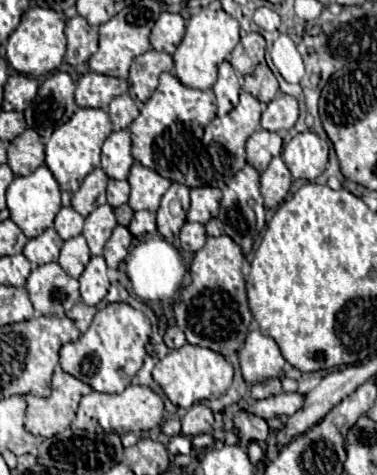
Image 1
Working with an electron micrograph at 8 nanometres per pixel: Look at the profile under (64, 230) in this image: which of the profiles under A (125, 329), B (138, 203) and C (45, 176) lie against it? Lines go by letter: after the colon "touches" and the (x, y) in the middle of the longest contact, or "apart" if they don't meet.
A: apart
B: apart
C: touches (55, 216)

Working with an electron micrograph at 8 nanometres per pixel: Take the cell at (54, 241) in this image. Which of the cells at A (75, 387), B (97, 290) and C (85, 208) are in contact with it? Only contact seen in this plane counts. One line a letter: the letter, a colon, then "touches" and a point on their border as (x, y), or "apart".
A: apart
B: apart
C: apart

